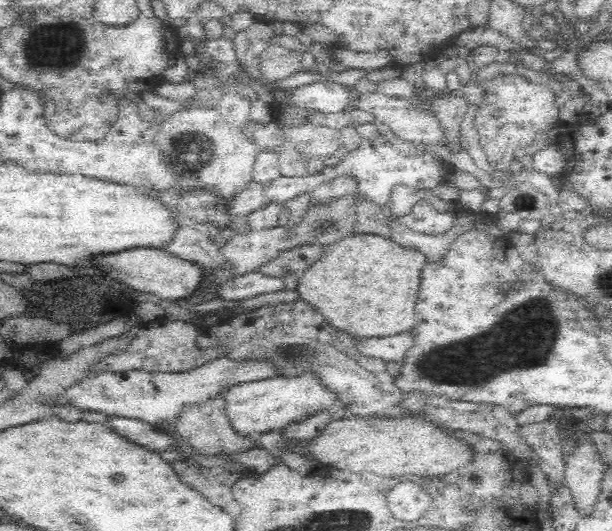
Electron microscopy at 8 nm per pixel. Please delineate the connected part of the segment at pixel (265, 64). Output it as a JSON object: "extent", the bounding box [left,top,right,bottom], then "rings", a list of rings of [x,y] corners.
{"extent":[259,43,304,82],"rings":[[[270,43],[260,54],[259,72],[266,82],[282,81],[304,69],[302,56],[298,50]]]}

